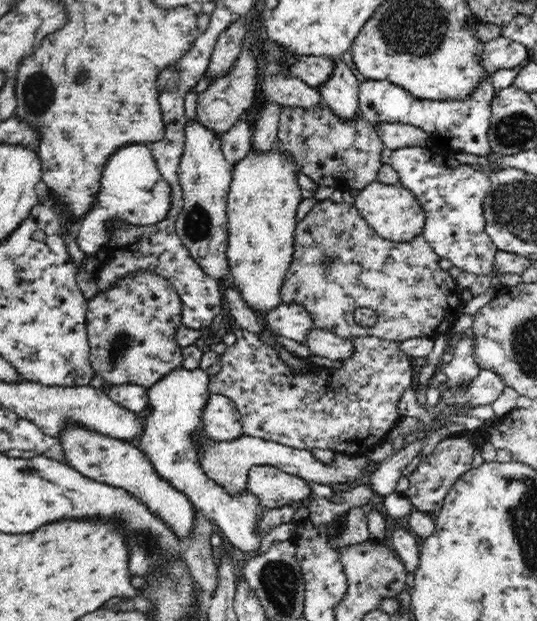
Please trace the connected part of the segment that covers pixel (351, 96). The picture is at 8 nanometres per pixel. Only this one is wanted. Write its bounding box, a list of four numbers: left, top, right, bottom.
[319,60,361,121]

